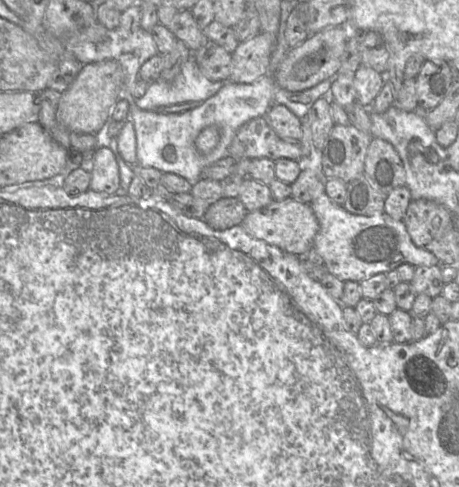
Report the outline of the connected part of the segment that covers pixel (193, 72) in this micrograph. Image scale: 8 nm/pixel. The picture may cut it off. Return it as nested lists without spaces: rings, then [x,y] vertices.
[[[194,54],[171,82],[157,80],[149,85],[143,97],[136,99],[136,105],[145,111],[192,101],[203,102],[215,95],[223,86],[222,81],[206,78],[198,68]]]

